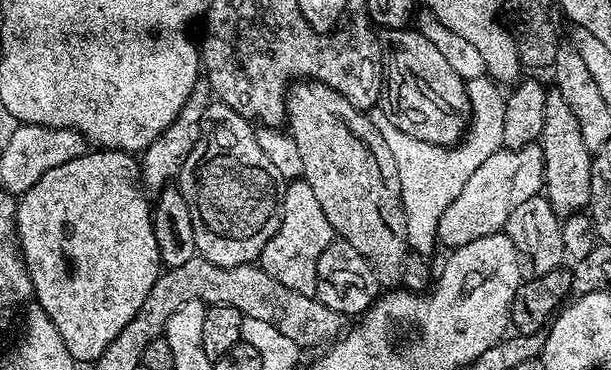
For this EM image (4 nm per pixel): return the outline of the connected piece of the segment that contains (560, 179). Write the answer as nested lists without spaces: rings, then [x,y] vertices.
[[[559,89],[548,90],[546,96],[546,112],[542,120],[542,132],[538,144],[544,157],[543,193],[561,216],[579,214],[589,205],[591,200],[591,164],[593,151],[586,148],[586,140],[582,136],[582,127],[578,124],[578,116],[574,116],[570,104],[560,95]]]

